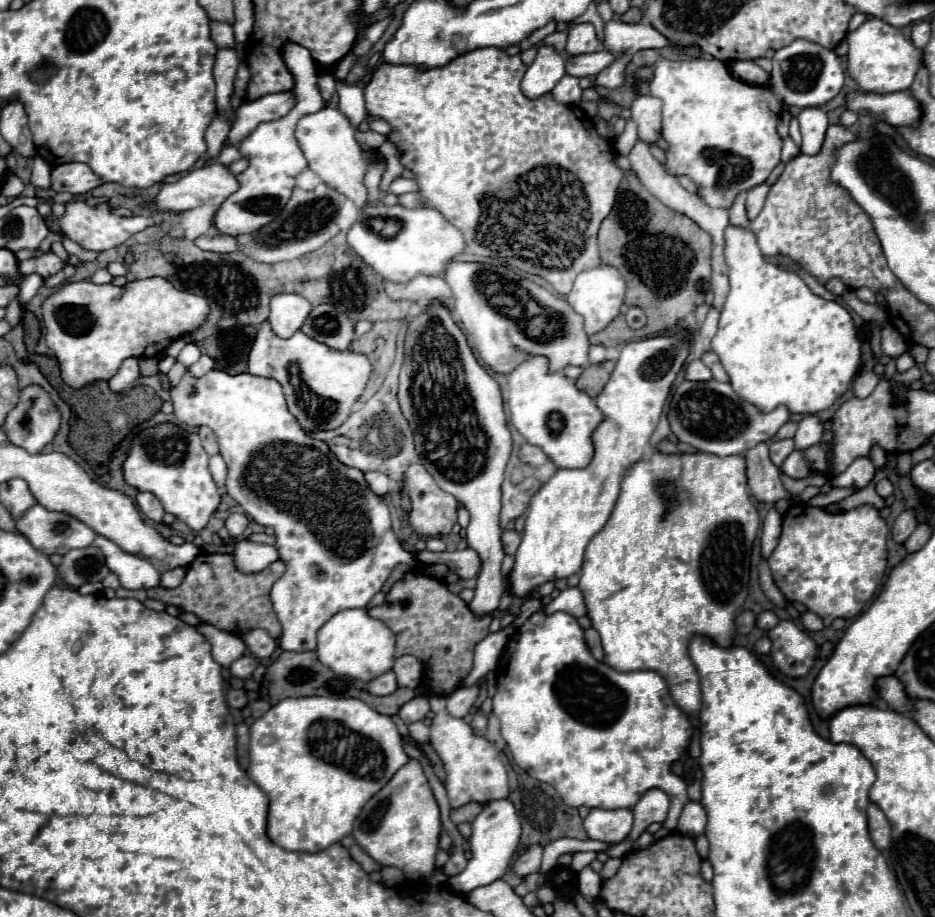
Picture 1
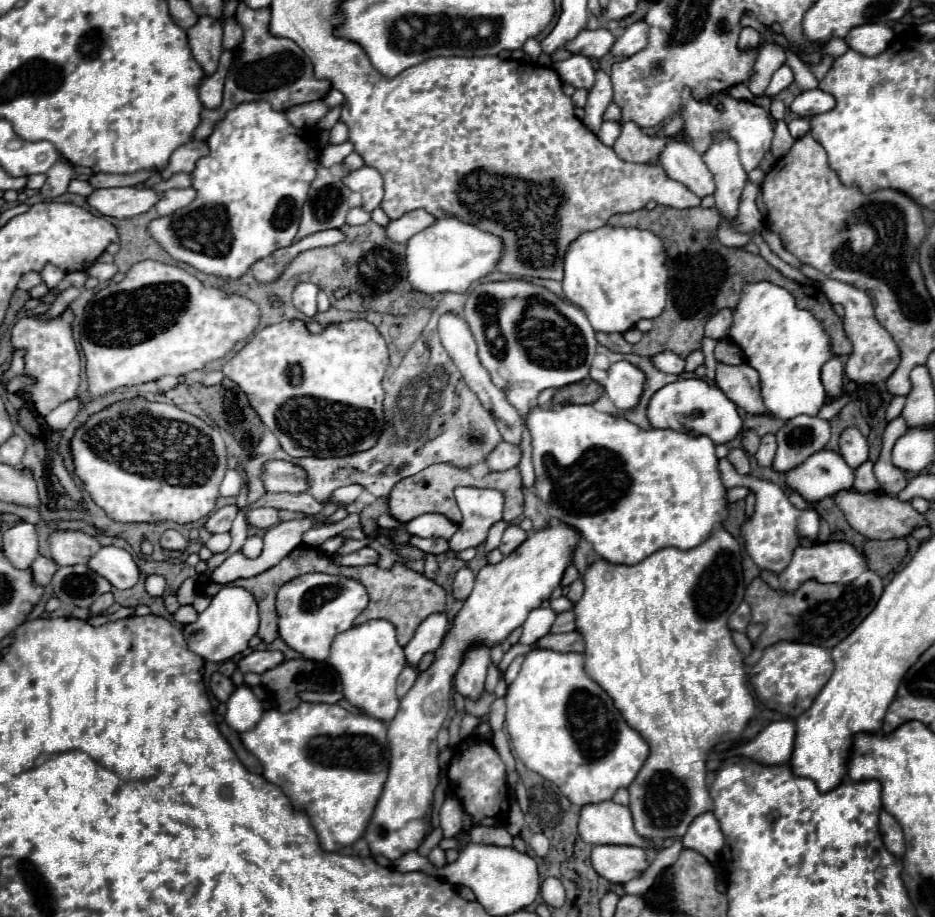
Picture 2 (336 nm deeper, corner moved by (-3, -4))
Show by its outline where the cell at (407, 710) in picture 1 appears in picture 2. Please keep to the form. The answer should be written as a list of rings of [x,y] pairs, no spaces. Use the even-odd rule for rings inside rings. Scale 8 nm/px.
[[[369,620],[337,634],[331,644],[329,664],[339,672],[343,696],[353,706],[363,708],[365,714],[379,718],[387,724],[395,718],[399,708],[399,700],[395,696],[395,682],[401,670],[407,666],[407,658],[397,642],[397,632],[391,622]]]

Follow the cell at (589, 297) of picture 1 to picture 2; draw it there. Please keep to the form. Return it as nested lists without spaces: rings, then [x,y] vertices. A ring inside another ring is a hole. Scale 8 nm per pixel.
[[[603,226],[599,230],[581,234],[565,254],[565,278],[563,292],[569,302],[579,306],[591,326],[597,332],[627,332],[641,318],[657,318],[665,308],[667,298],[667,266],[665,248],[661,240],[647,230],[637,228],[611,228]]]

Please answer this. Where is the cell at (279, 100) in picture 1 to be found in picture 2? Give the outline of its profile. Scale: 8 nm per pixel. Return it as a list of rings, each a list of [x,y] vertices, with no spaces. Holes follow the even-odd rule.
[[[193,140],[193,142],[185,144],[185,146],[181,146],[181,148],[177,148],[173,152],[171,164],[161,172],[161,176],[163,178],[169,178],[171,174],[177,174],[177,172],[193,172],[197,160],[203,158],[203,156],[207,156],[207,154],[209,154],[207,142],[205,140],[203,142]]]

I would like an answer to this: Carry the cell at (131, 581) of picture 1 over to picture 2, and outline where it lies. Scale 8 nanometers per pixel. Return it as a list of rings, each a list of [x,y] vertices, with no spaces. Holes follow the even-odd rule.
[[[103,546],[89,560],[89,568],[107,578],[119,590],[133,588],[139,580],[139,568],[133,560],[133,554],[119,546]]]

